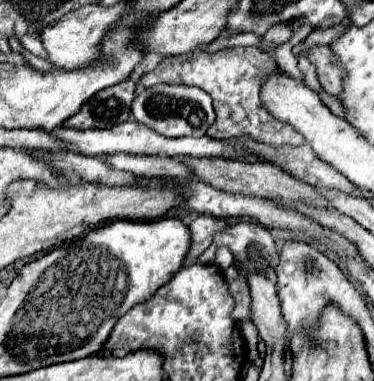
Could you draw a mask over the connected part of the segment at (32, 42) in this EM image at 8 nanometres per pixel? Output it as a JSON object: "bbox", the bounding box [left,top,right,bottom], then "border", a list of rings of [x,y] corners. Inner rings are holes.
{"bbox":[19,35,49,59],"border":[[[25,35],[25,37],[21,37],[19,41],[21,41],[21,45],[23,45],[27,51],[31,51],[33,55],[37,55],[37,57],[41,57],[41,59],[49,59],[49,57],[47,57],[47,51],[43,49],[43,43],[41,43],[41,39],[39,39],[37,35]]]}

